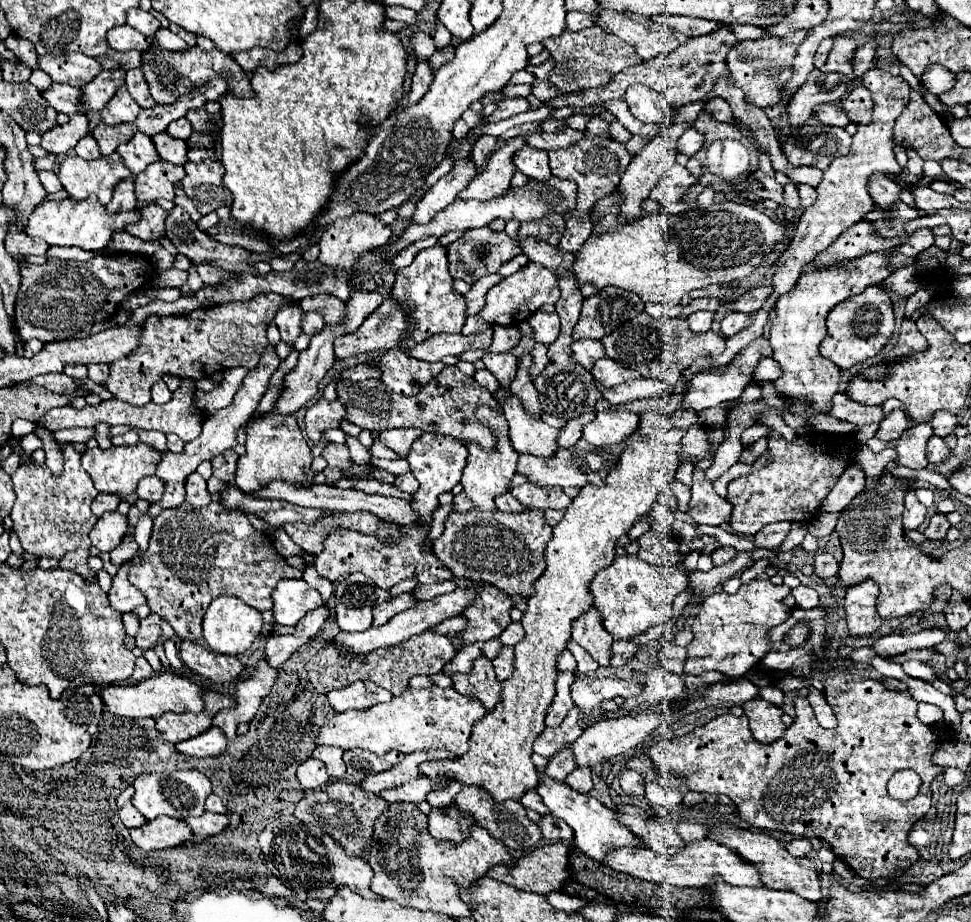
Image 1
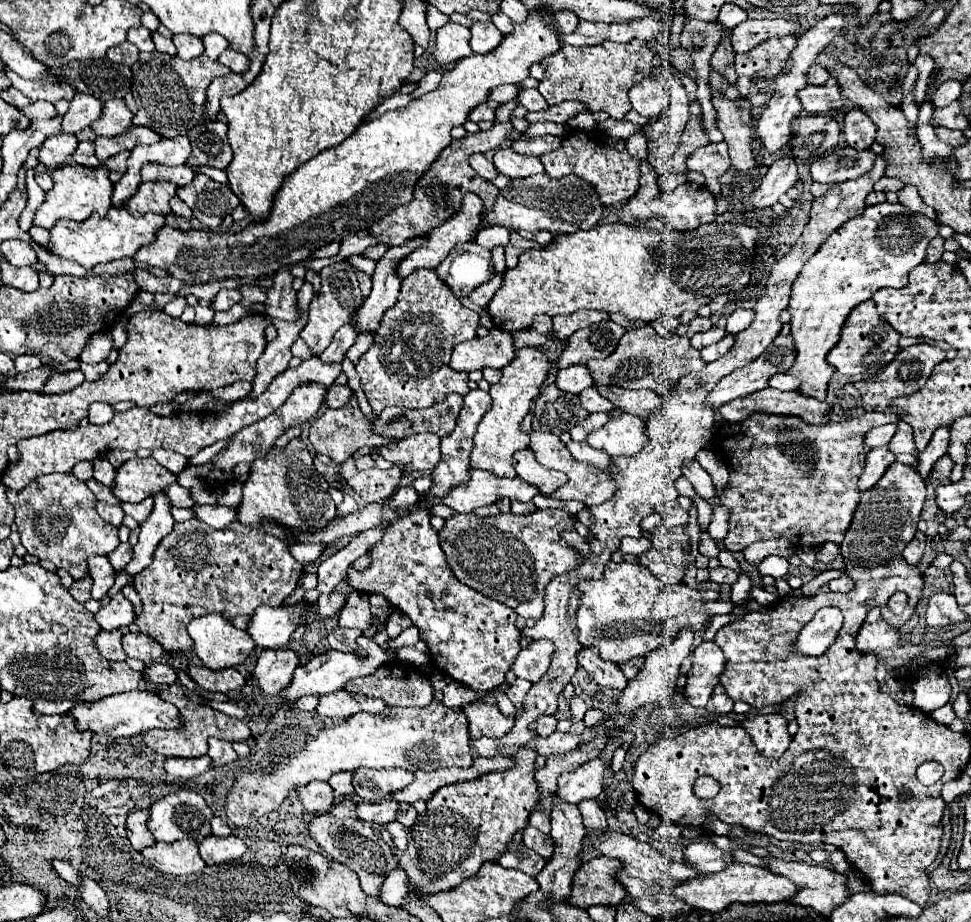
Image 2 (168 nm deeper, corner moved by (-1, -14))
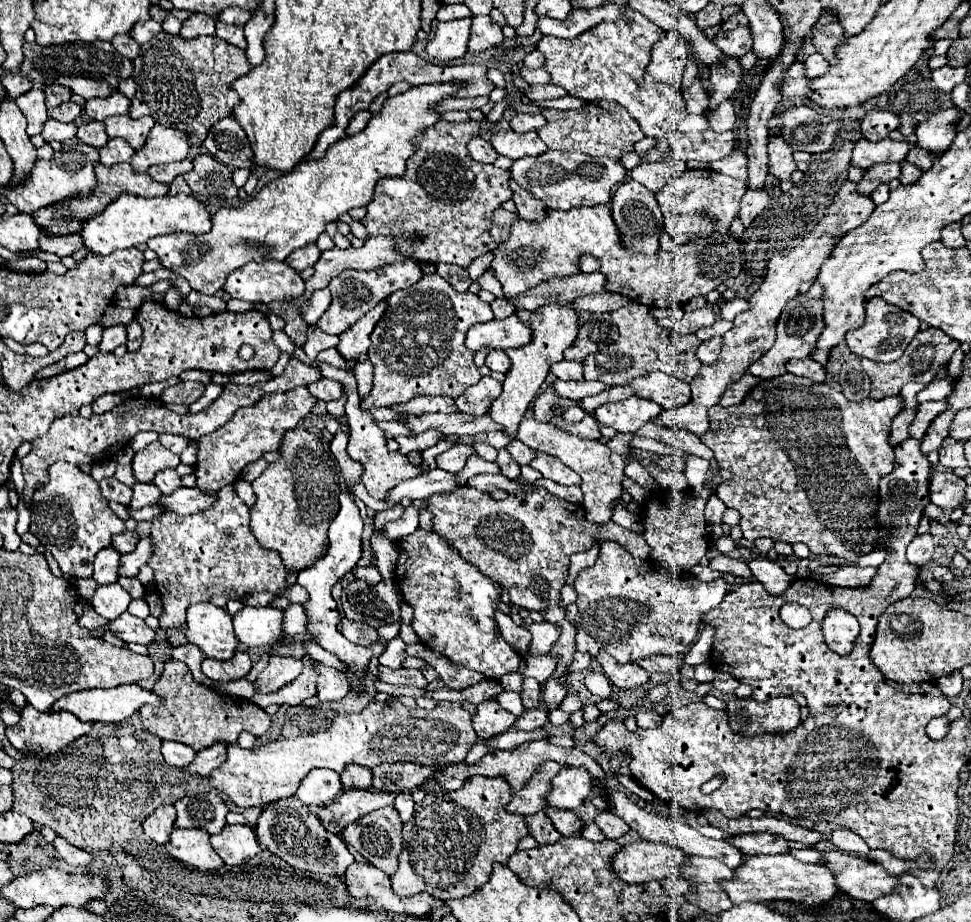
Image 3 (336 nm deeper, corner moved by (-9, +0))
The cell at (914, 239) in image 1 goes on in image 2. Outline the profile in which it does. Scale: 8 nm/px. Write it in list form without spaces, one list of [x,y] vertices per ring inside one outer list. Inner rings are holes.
[[[936,236],[928,246],[928,258],[926,260],[928,262],[938,262],[942,258],[942,254],[944,254],[944,238]]]

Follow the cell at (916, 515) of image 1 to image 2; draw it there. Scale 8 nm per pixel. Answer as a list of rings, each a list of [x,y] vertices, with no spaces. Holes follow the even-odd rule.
[[[916,532],[914,540],[904,548],[904,554],[902,554],[904,560],[906,560],[910,566],[918,566],[920,558],[922,558],[922,554],[924,554],[924,546],[926,546],[926,536],[920,534],[920,532]]]

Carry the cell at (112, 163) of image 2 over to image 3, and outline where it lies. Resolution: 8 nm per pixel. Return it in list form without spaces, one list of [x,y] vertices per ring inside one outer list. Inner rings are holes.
[[[110,138],[108,144],[104,148],[100,148],[98,152],[100,152],[100,162],[102,164],[114,166],[114,164],[128,162],[132,158],[132,154],[134,154],[134,148],[122,138]]]

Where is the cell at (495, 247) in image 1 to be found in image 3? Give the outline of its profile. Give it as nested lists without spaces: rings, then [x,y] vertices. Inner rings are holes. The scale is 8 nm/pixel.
[[[436,264],[436,272],[444,276],[444,280],[448,280],[458,292],[466,292],[470,286],[470,276],[466,268],[460,268],[456,264]]]

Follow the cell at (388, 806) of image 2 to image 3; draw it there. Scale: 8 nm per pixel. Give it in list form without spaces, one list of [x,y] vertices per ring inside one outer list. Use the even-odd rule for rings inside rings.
[[[344,790],[334,802],[320,810],[320,820],[326,830],[334,834],[342,834],[342,828],[360,816],[394,804],[392,792],[378,792],[378,790]]]

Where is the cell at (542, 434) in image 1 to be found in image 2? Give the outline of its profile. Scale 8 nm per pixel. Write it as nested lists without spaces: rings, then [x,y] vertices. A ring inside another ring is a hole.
[[[530,448],[514,454],[514,468],[518,476],[524,478],[524,482],[530,482],[540,490],[540,494],[546,494],[546,496],[550,496],[554,490],[566,484],[566,474],[538,464]]]

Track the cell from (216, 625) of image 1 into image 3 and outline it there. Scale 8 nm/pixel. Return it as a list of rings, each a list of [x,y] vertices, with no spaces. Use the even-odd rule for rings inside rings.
[[[210,602],[188,608],[186,636],[204,652],[204,656],[214,660],[230,660],[240,644],[234,636],[232,616]]]

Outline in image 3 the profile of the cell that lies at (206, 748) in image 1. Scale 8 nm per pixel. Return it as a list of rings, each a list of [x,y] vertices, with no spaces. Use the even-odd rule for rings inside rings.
[[[162,742],[162,756],[170,766],[184,768],[190,764],[190,760],[196,758],[196,752],[180,742]]]

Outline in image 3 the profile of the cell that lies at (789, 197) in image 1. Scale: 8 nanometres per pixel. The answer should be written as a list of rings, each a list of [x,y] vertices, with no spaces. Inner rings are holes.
[[[772,134],[770,136],[768,158],[772,160],[772,166],[770,166],[772,174],[778,180],[790,180],[792,172],[796,170],[796,164],[792,160],[792,148],[790,148],[790,144],[780,134]]]

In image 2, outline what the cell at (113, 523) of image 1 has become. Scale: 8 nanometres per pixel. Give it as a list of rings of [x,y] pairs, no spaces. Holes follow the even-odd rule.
[[[106,556],[88,558],[88,574],[92,576],[92,598],[100,600],[114,584],[116,570],[110,566]]]

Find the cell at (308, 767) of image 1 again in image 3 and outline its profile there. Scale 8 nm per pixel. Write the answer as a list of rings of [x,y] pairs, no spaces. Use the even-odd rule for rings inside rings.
[[[316,768],[312,770],[300,784],[296,798],[302,800],[306,806],[326,806],[330,804],[342,790],[340,774],[328,768]]]

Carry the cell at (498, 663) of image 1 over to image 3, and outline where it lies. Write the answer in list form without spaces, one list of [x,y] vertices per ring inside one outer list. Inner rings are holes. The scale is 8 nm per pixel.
[[[524,678],[522,680],[522,704],[524,708],[536,708],[538,696],[540,696],[540,684],[534,678]]]

